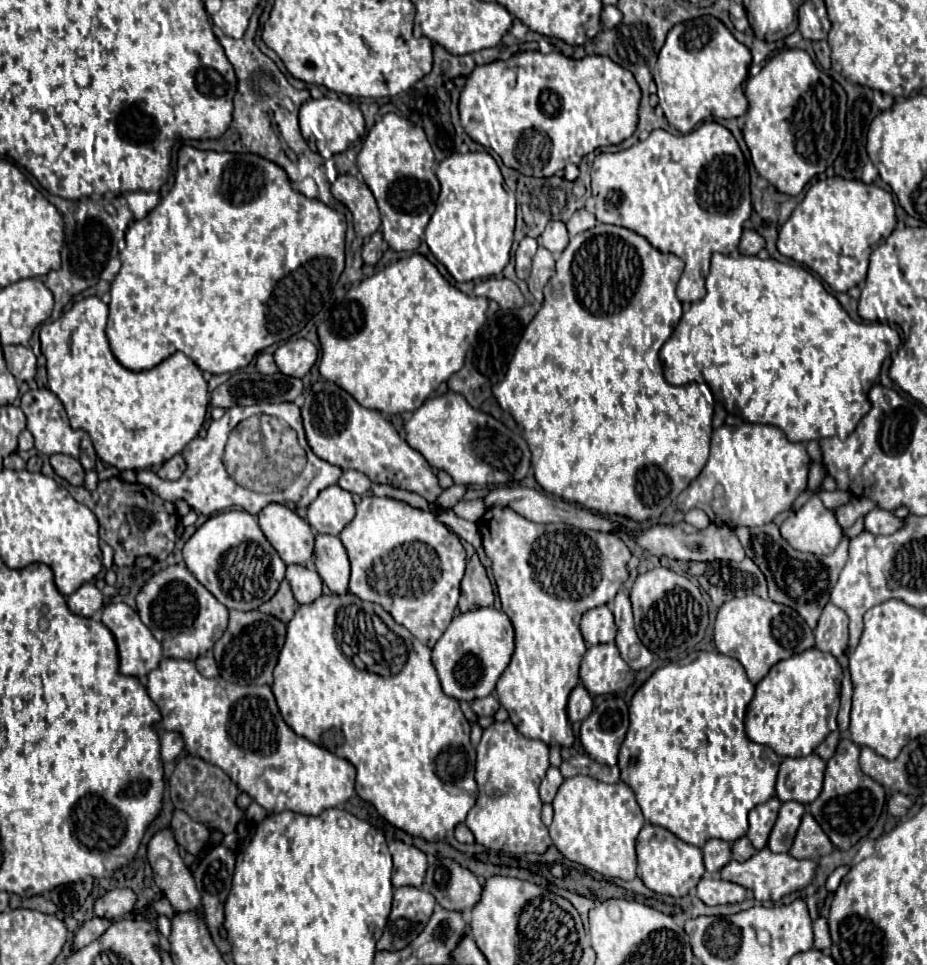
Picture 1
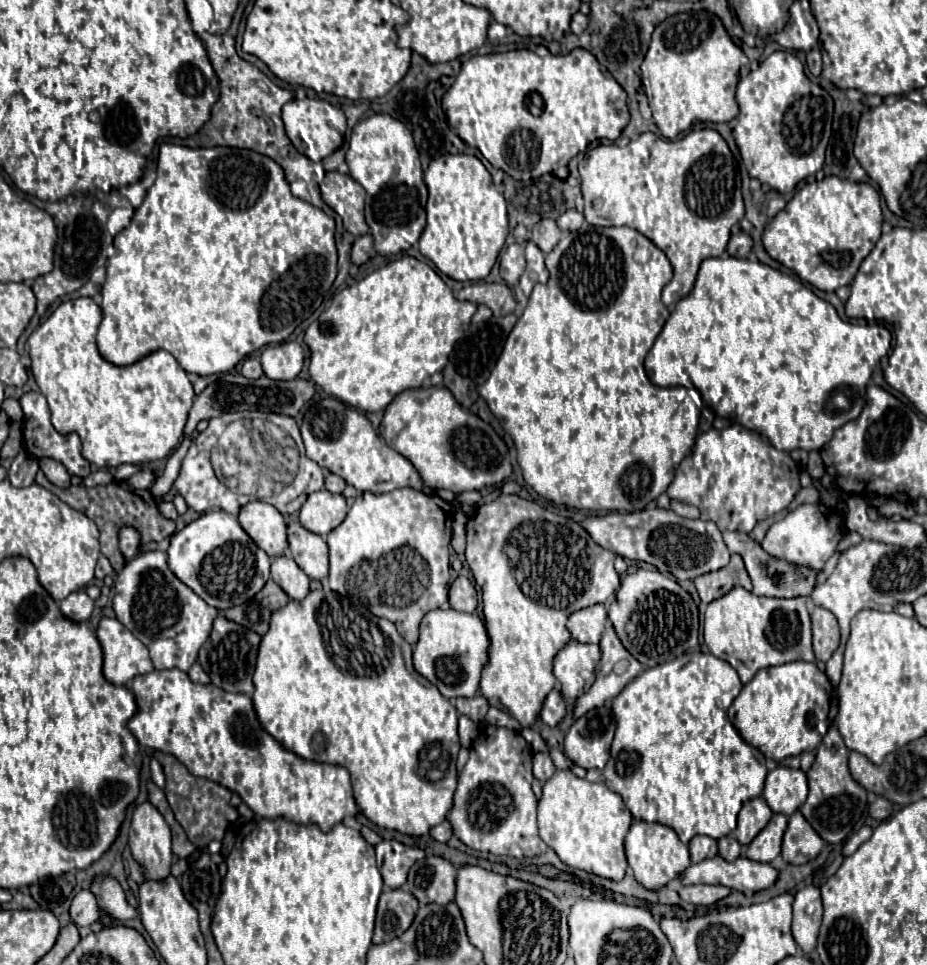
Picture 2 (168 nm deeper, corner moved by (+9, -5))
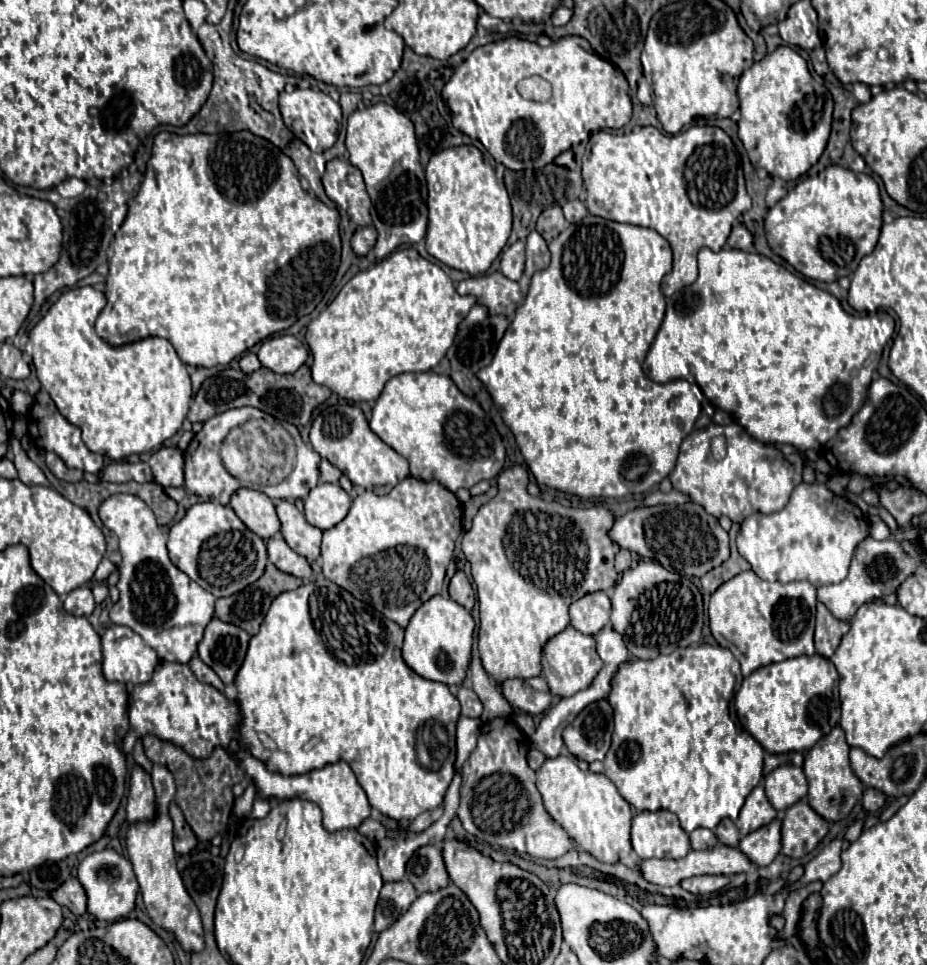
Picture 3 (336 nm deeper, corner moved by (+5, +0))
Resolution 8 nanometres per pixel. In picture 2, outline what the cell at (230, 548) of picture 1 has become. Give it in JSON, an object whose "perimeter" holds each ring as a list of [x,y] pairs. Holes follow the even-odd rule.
{"perimeter":[[[224,510],[204,512],[174,532],[168,546],[168,566],[188,588],[218,610],[250,600],[270,578],[270,556],[242,530],[238,518]]]}

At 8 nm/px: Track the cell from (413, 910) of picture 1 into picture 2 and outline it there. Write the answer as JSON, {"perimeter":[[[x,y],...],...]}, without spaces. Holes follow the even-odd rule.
{"perimeter":[[[384,890],[378,902],[378,912],[376,912],[376,928],[374,928],[374,944],[388,942],[402,934],[410,922],[414,920],[414,914],[418,910],[418,900],[402,890]]]}

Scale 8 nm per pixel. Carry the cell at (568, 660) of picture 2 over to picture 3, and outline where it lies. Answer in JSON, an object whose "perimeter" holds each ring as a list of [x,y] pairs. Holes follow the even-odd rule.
{"perimeter":[[[566,627],[562,633],[554,635],[542,649],[542,677],[548,681],[550,691],[558,697],[572,697],[586,689],[600,671],[600,665],[602,661],[596,653],[594,637],[584,635],[574,627]]]}

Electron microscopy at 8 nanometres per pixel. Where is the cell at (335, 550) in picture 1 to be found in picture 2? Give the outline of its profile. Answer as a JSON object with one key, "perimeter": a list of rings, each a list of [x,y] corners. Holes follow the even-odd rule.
{"perimeter":[[[288,522],[288,548],[290,554],[294,556],[294,562],[314,580],[324,580],[328,574],[328,546],[326,540],[310,530],[306,530],[304,526],[300,526],[300,522]]]}

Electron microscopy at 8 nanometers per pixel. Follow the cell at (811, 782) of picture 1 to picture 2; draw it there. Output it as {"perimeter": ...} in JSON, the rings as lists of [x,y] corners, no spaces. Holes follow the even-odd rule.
{"perimeter":[[[778,766],[772,772],[768,772],[762,792],[770,810],[784,816],[790,816],[794,810],[798,810],[806,800],[806,794],[808,794],[806,774],[802,770],[786,766]]]}

